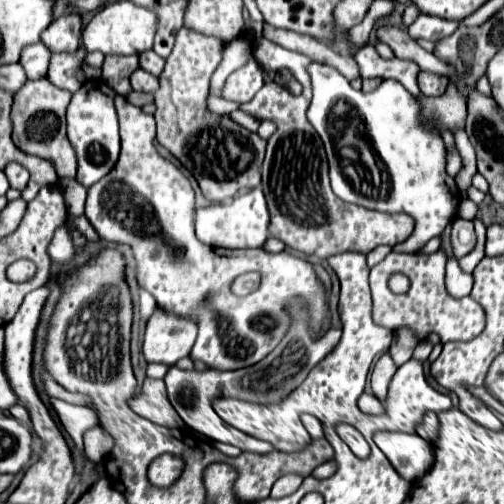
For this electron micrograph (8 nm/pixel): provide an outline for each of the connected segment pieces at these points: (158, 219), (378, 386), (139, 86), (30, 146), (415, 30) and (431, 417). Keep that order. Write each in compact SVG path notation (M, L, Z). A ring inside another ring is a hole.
M115 95L115 107L121 125L121 155L119 161L115 163L115 169L111 169L101 181L97 181L87 189L85 217L95 227L99 239L105 239L109 243L131 245L133 255L137 259L139 285L155 297L159 307L197 321L199 335L193 345L191 357L203 361L209 369L219 369L219 371L233 371L259 363L267 353L271 353L277 347L277 343L287 331L289 317L283 311L285 299L305 295L309 287L321 287L321 333L325 333L331 327L329 307L325 303L323 285L319 283L315 271L311 269L311 263L293 257L285 251L269 255L263 249L213 249L197 241L193 227L195 219L193 187L189 179L171 161L163 159L157 153L153 115L143 113L141 107L129 103L123 95ZM245 271L261 271L263 281L257 293L251 293L247 297L237 297L231 293L231 283L237 275L243 275ZM205 295L211 295L209 303L205 299L195 299Z
M383 353L371 373L371 389L375 393L377 399L385 399L385 389L387 389L387 383L389 379L393 377L393 373L397 371L397 365L393 363L391 355L389 353Z
M137 69L133 71L131 75L131 87L133 91L145 91L145 93L153 93L159 89L159 81L155 75L143 71L143 69Z
M49 79L27 81L15 95L11 107L11 125L13 125L13 143L41 159L47 159L59 177L75 177L77 171L77 157L67 139L65 131L65 109L71 101L71 93L51 85Z
M419 15L415 19L413 25L409 25L409 35L411 39L429 39L429 41L437 41L441 37L447 37L449 33L453 33L457 29L457 21L447 21L441 17L431 17L431 15Z
M427 411L423 423L417 427L417 435L423 437L425 441L433 443L433 441L437 439L437 431L439 431L439 419L437 419L437 413Z

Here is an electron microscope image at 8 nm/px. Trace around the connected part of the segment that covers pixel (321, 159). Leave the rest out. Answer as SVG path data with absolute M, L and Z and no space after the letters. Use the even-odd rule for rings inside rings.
M259 39L253 53L259 63L287 67L303 85L303 93L295 97L277 83L265 83L251 101L239 105L241 111L253 115L255 119L267 119L277 125L275 133L267 141L261 183L267 207L271 211L269 235L281 239L291 249L303 251L307 255L317 255L321 259L345 251L369 253L377 245L393 247L397 243L403 243L413 233L413 219L409 215L371 211L353 203L345 203L331 191L323 143L305 115L311 103L311 81L305 67L311 63L311 59L297 51L283 49L269 39Z

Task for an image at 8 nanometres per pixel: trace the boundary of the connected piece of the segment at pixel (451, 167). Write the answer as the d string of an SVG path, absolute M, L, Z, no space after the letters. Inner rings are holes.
M453 149L447 153L447 173L455 175L459 169L461 169L461 157L459 157L459 151Z

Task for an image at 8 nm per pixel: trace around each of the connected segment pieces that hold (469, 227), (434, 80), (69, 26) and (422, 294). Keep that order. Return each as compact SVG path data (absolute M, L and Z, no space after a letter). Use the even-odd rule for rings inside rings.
M455 219L453 229L451 229L451 245L453 245L455 259L461 259L463 255L467 255L469 249L473 249L475 243L477 243L477 239L475 239L473 221Z
M419 71L417 75L417 85L419 89L423 91L423 95L443 95L445 89L447 89L447 77L443 75L435 75L435 73L429 73L429 71Z
M63 15L43 31L41 43L51 47L51 53L75 53L79 49L81 37L81 17L79 15Z
M443 249L431 255L417 255L417 253L389 253L379 265L371 269L369 287L373 299L371 317L377 325L387 327L389 331L409 329L415 333L419 341L425 341L430 333L437 333L443 344L449 341L471 340L485 327L485 313L483 309L471 299L451 299L445 289L445 263L447 255ZM393 273L403 273L409 277L409 291L403 295L395 295L389 289L389 277Z

